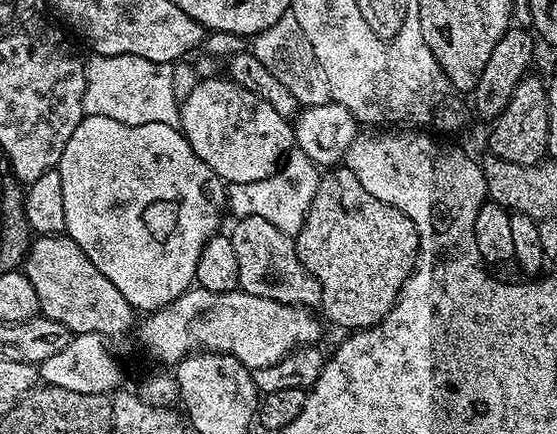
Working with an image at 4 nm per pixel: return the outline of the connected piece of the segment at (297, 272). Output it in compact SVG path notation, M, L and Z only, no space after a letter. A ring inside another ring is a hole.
M242 217L232 223L233 230L228 236L231 247L235 247L235 260L239 263L237 283L240 292L259 295L259 299L275 299L275 303L301 305L310 311L320 310L321 288L299 259L294 238L267 223L267 219Z

